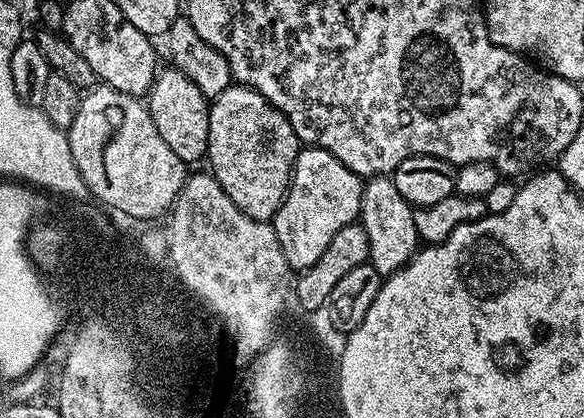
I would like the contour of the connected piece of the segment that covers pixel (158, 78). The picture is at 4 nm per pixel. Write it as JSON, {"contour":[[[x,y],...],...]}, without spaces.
{"contour":[[[166,66],[154,77],[154,84],[148,93],[148,107],[152,122],[156,122],[156,130],[160,130],[160,138],[168,145],[187,166],[193,160],[202,160],[208,150],[208,118],[211,101],[187,76],[173,66]]]}

